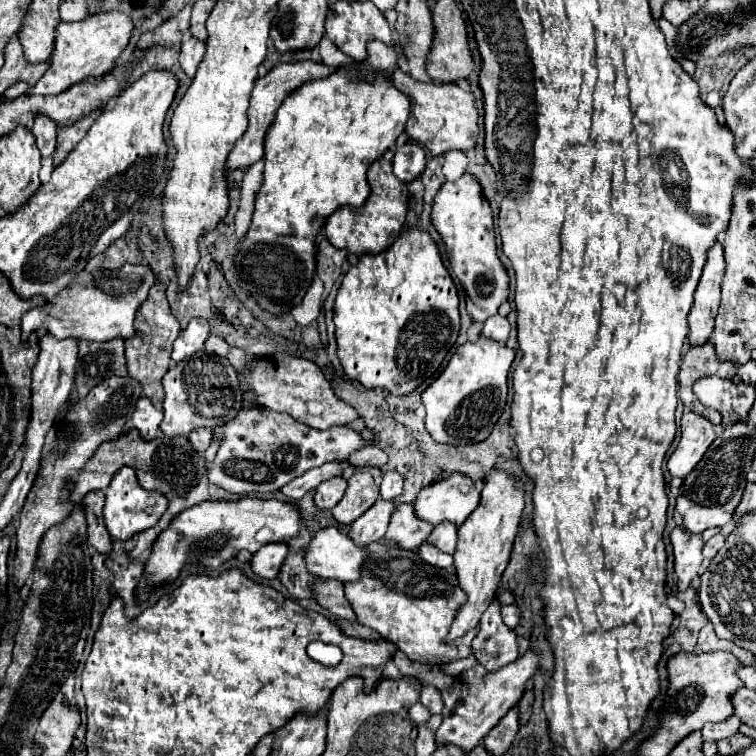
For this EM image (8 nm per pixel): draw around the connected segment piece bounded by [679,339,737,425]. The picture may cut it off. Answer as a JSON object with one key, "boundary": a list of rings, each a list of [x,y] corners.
{"boundary":[[[707,339],[707,343],[703,347],[691,347],[687,353],[683,353],[683,363],[681,363],[681,371],[679,371],[679,379],[681,379],[679,399],[693,413],[703,415],[713,425],[721,425],[719,411],[703,407],[699,403],[699,399],[695,399],[691,385],[693,385],[693,381],[697,381],[699,377],[705,377],[705,375],[717,375],[723,379],[731,379],[735,375],[735,371],[737,369],[733,363],[719,363],[719,359],[715,355],[715,347],[713,347],[711,339]]]}

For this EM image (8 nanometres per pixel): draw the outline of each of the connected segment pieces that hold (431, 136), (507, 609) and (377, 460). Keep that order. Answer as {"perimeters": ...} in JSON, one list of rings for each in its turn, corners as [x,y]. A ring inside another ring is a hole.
{"perimeters":[[[[401,69],[391,71],[391,83],[399,91],[411,99],[411,117],[407,119],[405,133],[411,141],[423,145],[423,149],[431,151],[431,155],[443,155],[449,149],[469,151],[475,147],[477,141],[477,109],[475,99],[469,91],[457,85],[437,85],[437,83],[421,83],[411,79],[411,75],[403,73]]],[[[505,605],[505,607],[501,607],[501,615],[503,615],[505,625],[511,627],[511,629],[515,629],[517,623],[519,623],[519,619],[521,619],[517,605]]],[[[373,443],[367,447],[361,447],[359,451],[353,451],[347,459],[355,467],[381,467],[387,461],[387,455]]]]}

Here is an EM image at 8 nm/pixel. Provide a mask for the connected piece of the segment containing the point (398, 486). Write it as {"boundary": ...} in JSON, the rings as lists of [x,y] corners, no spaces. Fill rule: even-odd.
{"boundary":[[[387,471],[381,481],[381,497],[391,501],[391,499],[399,497],[401,491],[403,491],[403,477],[395,471]]]}

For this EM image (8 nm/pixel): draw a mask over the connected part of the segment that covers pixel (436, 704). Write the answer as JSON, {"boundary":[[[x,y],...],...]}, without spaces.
{"boundary":[[[423,685],[423,689],[421,689],[421,697],[419,697],[419,703],[423,705],[423,707],[427,707],[427,711],[431,711],[431,715],[437,715],[443,707],[443,703],[441,703],[441,697],[439,697],[439,689],[437,687],[433,687],[433,685]]]}

